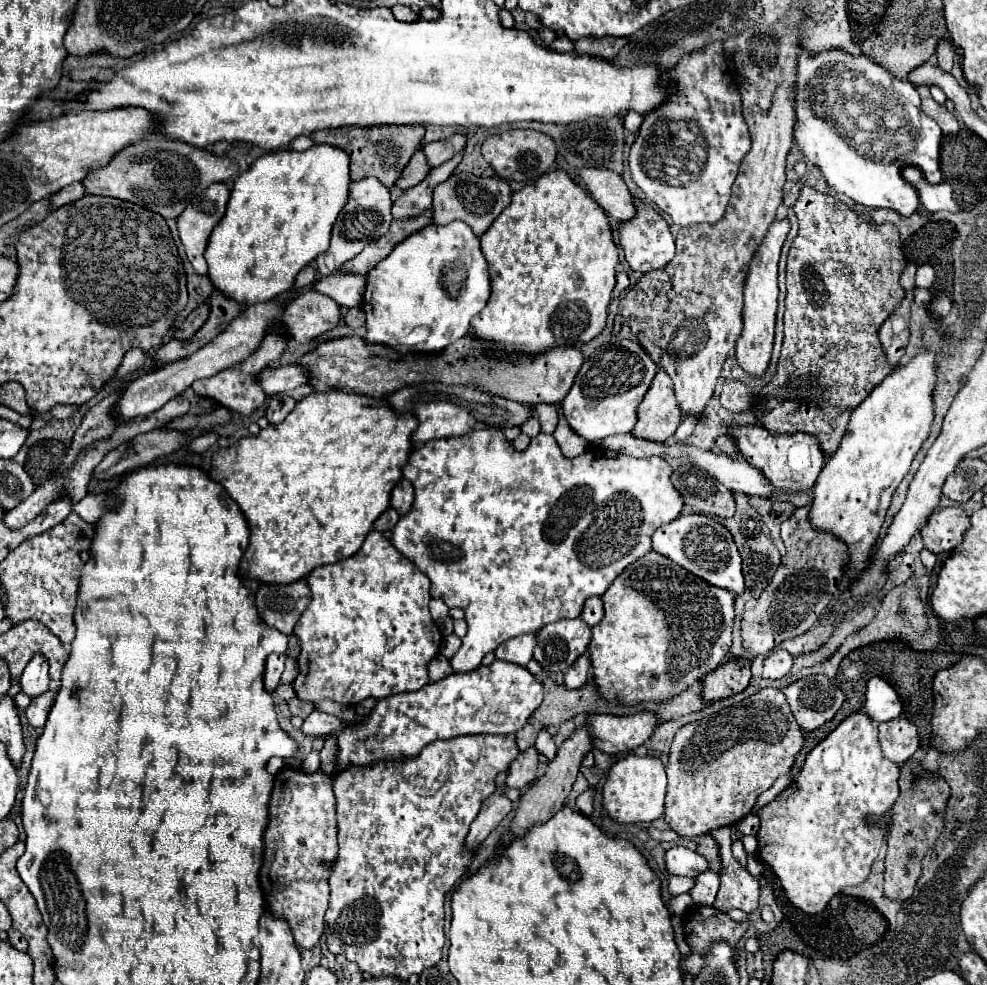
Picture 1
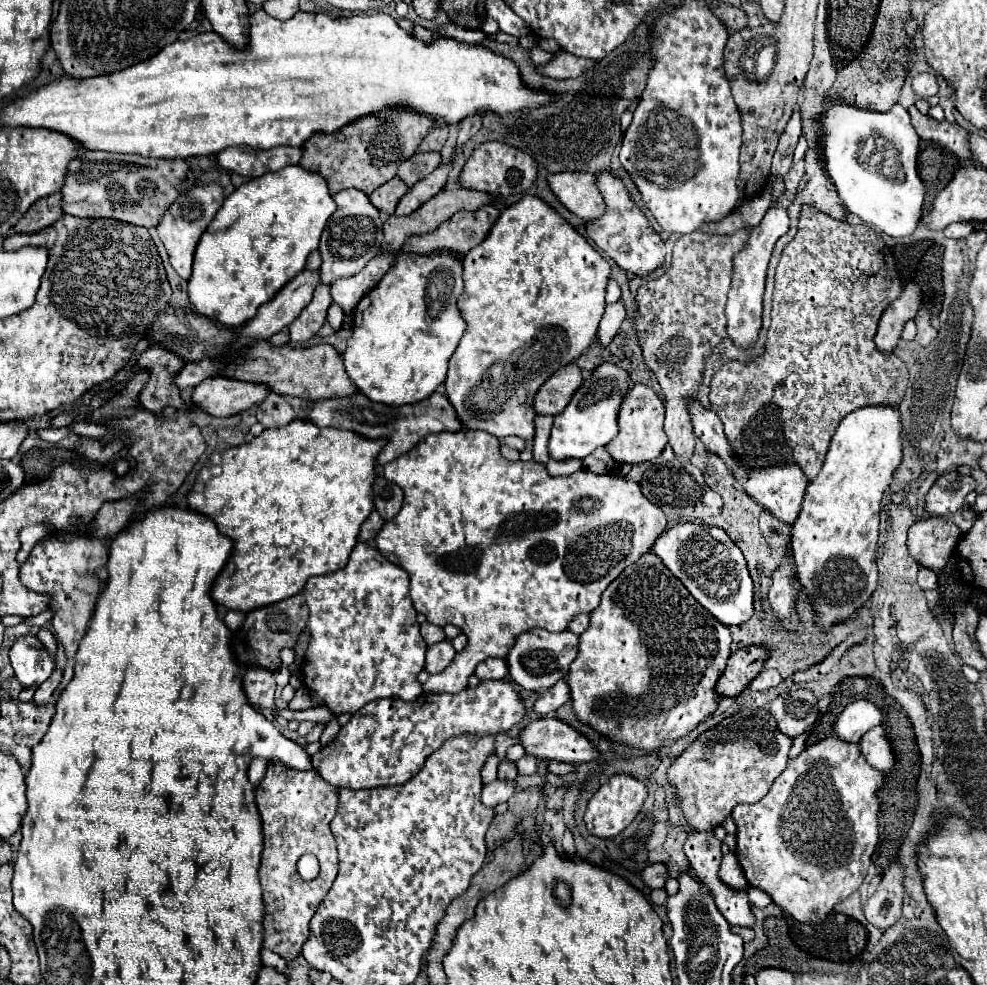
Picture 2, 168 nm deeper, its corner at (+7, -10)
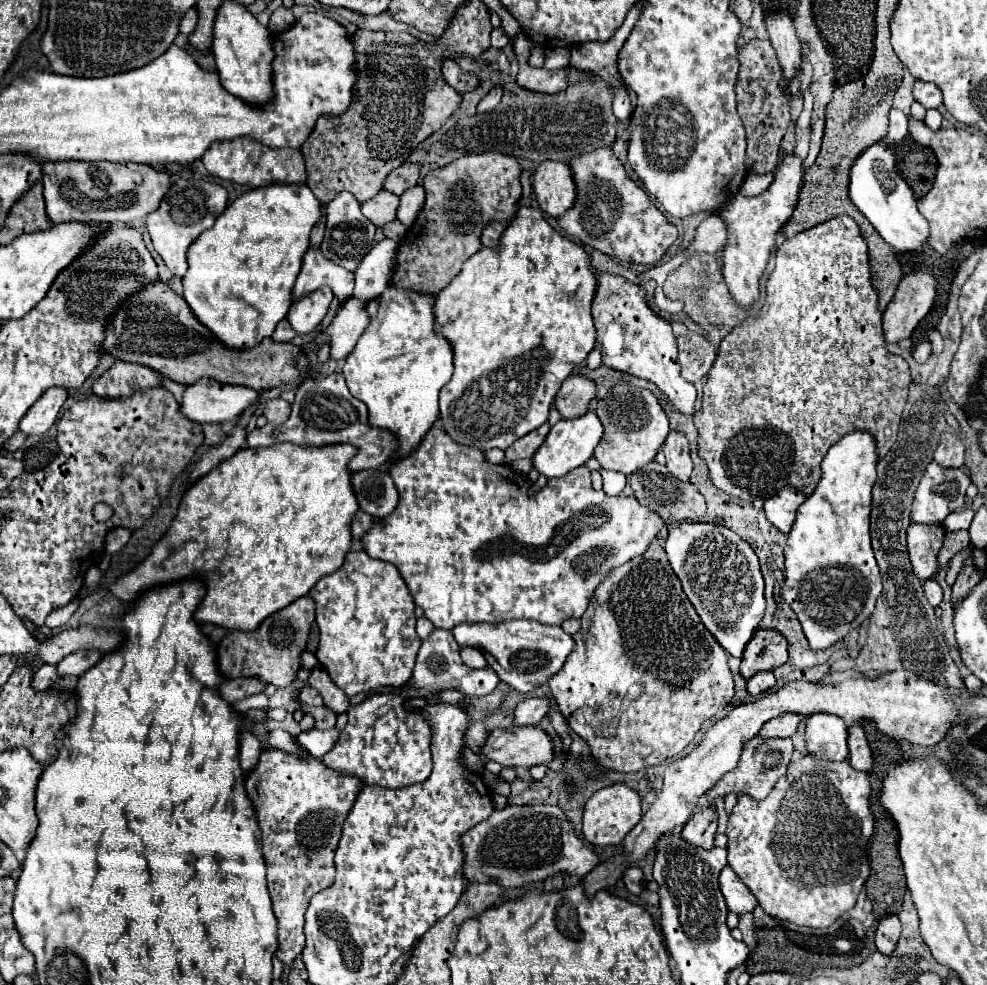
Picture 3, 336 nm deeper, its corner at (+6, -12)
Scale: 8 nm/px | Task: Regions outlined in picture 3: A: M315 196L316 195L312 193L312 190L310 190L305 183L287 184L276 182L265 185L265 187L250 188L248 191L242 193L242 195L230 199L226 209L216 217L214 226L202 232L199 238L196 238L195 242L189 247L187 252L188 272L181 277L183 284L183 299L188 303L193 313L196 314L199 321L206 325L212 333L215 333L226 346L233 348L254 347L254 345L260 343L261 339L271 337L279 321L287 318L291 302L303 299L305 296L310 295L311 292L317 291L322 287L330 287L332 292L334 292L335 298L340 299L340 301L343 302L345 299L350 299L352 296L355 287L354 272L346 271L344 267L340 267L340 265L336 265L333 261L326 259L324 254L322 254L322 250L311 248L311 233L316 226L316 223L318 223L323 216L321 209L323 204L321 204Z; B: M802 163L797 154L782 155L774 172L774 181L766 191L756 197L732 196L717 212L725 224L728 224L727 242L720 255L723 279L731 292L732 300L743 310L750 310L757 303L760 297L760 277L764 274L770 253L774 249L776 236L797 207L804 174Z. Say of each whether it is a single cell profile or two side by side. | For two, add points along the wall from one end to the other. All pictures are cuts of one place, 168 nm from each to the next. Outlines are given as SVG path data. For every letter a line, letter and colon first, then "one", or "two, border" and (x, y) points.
A: two, border (310, 248), (305, 252), (300, 262), (300, 270), (290, 293), (291, 301)
B: one

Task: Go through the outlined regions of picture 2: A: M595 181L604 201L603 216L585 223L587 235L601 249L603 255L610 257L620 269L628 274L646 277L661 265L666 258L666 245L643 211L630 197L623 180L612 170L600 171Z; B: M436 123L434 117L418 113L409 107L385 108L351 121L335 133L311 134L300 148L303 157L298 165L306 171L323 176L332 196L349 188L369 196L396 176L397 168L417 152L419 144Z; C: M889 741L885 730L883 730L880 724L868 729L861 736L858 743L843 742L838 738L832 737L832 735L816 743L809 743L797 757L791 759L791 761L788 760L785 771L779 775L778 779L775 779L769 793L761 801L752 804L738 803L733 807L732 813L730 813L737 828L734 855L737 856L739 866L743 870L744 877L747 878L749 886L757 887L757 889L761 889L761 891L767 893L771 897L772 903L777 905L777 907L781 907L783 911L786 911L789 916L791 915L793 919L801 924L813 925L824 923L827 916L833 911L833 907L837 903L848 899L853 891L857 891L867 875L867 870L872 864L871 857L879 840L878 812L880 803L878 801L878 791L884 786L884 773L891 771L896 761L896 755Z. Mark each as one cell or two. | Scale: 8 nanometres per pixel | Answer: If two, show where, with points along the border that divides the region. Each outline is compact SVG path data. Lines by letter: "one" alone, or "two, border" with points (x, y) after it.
A: one
B: one
C: two, border (858, 743), (860, 754), (883, 774)

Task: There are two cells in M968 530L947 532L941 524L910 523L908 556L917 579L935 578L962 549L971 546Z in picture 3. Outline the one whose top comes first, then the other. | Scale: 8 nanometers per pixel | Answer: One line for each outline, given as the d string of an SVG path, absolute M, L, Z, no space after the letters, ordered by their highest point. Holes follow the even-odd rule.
M910 523L907 527L908 556L917 579L935 578L940 570L938 555L947 531L941 524Z
M966 529L947 532L947 535L945 535L944 546L941 548L938 555L940 570L945 569L953 556L957 555L962 549L971 546L970 536L968 536L968 534L968 530Z

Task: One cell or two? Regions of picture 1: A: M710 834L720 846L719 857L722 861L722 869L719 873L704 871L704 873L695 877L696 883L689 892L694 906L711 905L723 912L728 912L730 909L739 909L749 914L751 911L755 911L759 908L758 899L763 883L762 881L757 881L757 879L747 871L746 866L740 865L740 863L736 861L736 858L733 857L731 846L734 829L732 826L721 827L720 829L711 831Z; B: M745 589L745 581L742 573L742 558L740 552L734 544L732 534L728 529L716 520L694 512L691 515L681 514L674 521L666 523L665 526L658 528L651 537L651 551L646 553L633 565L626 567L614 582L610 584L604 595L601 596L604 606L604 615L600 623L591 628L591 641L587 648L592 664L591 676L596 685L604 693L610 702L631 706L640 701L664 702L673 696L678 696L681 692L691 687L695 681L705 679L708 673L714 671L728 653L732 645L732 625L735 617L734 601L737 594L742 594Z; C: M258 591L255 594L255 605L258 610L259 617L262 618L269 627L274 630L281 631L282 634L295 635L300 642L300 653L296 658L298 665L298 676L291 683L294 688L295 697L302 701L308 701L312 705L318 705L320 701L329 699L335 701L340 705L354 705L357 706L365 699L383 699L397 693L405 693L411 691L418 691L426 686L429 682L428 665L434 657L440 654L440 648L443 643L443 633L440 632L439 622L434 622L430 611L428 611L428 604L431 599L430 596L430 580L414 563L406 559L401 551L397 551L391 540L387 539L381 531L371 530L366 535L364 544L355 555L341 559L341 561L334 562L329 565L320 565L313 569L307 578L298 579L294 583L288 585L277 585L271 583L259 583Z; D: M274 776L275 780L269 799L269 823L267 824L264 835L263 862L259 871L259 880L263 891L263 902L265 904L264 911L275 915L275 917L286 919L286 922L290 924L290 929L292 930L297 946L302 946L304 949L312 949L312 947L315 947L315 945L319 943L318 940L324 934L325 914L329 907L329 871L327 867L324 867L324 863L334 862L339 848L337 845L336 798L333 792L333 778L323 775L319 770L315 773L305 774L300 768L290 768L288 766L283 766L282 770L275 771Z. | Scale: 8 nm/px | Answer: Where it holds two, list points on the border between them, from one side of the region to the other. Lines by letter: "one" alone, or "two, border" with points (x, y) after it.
A: two, border (719, 873), (719, 887), (713, 901), (714, 905)
B: two, border (651, 550), (666, 556), (680, 566), (701, 576), (711, 584), (716, 584), (736, 594)
C: two, border (307, 578), (306, 582), (309, 586), (311, 599), (293, 626), (293, 633)
D: one

